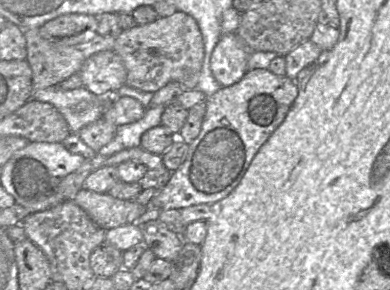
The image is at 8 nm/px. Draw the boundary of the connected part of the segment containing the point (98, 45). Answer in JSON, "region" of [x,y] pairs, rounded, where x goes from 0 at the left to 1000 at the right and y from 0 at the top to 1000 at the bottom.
{"region":[[[100,97],[59,100],[67,138],[67,210],[82,241],[85,321],[100,307],[149,293],[162,276],[197,255],[223,200],[259,176],[290,176],[295,131],[246,117],[238,131],[203,152],[164,159],[113,134]]]}

